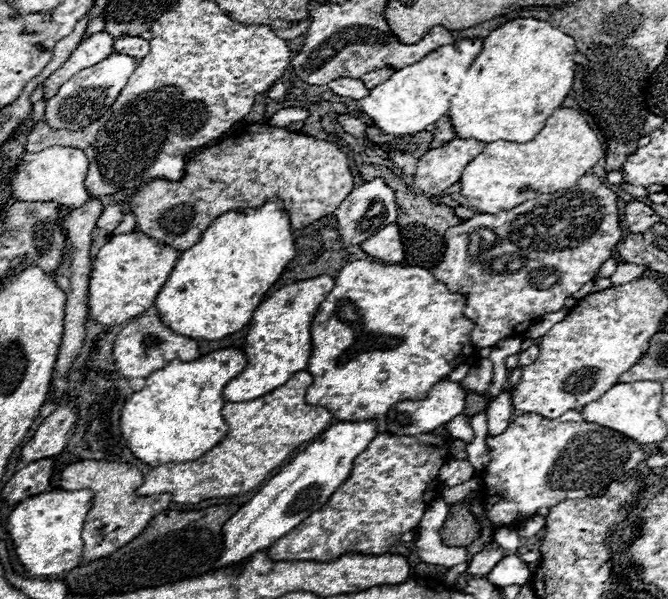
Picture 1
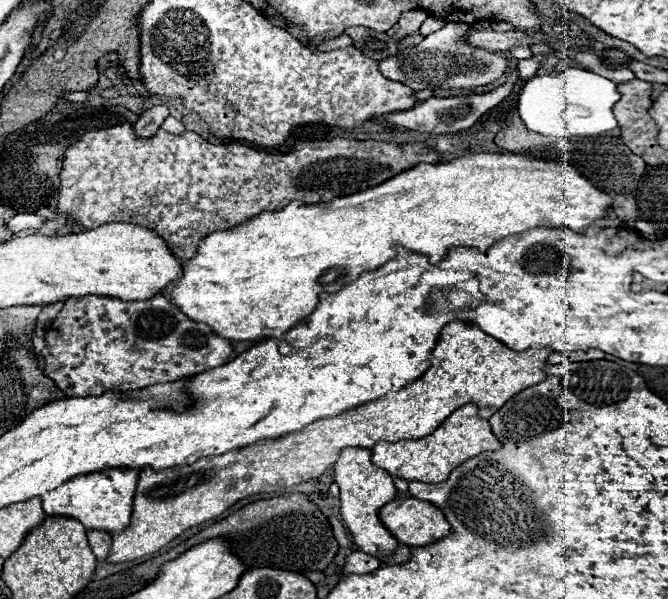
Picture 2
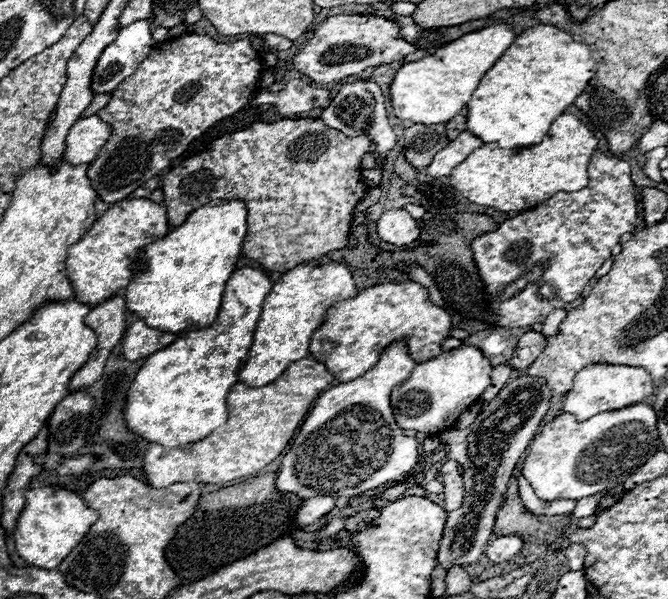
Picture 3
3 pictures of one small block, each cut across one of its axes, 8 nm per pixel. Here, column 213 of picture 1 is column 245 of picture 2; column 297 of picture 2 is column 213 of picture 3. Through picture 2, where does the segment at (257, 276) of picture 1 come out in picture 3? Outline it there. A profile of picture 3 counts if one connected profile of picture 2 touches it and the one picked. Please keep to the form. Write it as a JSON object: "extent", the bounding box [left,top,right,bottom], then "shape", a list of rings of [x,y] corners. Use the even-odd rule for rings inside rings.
{"extent":[124,200,246,334],"shape":[[[212,200],[202,208],[194,210],[182,226],[170,230],[164,238],[156,240],[152,246],[144,250],[148,268],[134,272],[134,278],[124,292],[126,308],[136,312],[148,326],[158,328],[162,332],[178,334],[188,330],[204,330],[212,326],[218,318],[226,282],[234,274],[238,258],[242,254],[244,236],[246,236],[246,204],[242,200]]]}

